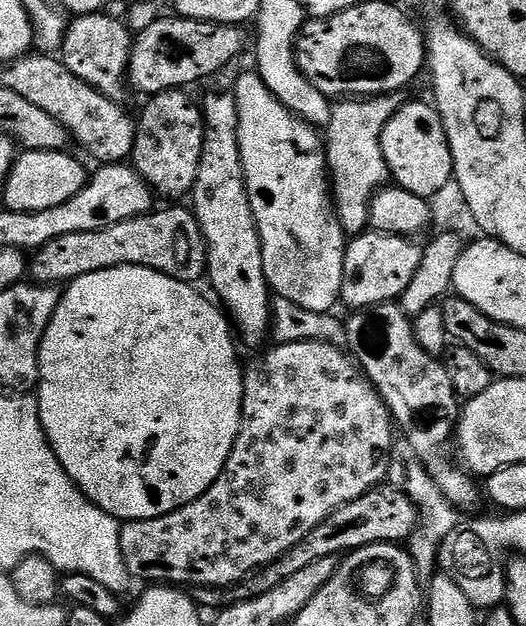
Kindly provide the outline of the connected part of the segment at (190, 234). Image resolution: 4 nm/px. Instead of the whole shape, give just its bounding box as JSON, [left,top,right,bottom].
[29,205,207,285]

